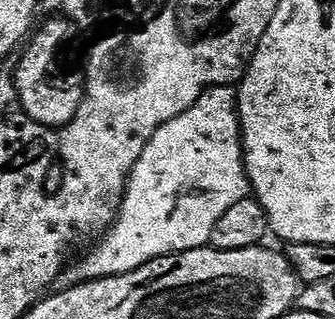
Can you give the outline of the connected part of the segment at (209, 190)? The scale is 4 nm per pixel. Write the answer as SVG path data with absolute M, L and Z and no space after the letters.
M208 86L202 91L200 100L196 100L196 104L192 104L192 108L188 108L188 112L180 112L180 116L168 120L168 124L160 127L152 136L152 140L148 140L144 152L140 152L140 160L136 160L136 164L130 173L130 179L126 182L126 193L122 196L122 207L118 210L118 219L106 231L101 241L97 243L99 246L93 250L92 254L84 255L76 263L74 261L69 263L60 272L59 276L56 276L56 280L50 285L49 291L51 293L67 291L69 288L76 287L80 283L88 283L96 279L127 274L144 264L148 264L152 260L163 258L169 254L179 254L180 252L201 250L209 247L210 237L220 220L220 216L224 216L224 212L228 212L228 208L232 208L232 204L237 204L239 200L251 197L251 194L250 177L246 174L246 161L244 160L244 152L242 151L242 125L238 119L238 91L234 86Z

